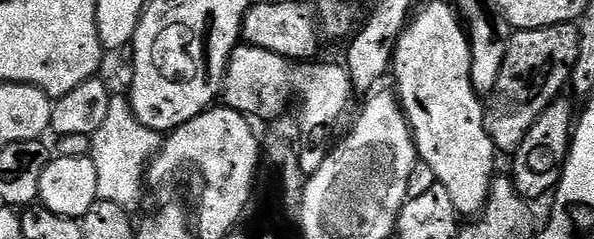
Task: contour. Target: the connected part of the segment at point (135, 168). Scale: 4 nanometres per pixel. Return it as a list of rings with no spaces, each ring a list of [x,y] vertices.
[[[112,95],[106,119],[90,139],[89,157],[95,162],[98,175],[97,199],[123,206],[131,214],[136,213],[141,204],[148,166],[153,157],[159,153],[162,143],[162,133],[143,126],[134,118],[126,95]]]

